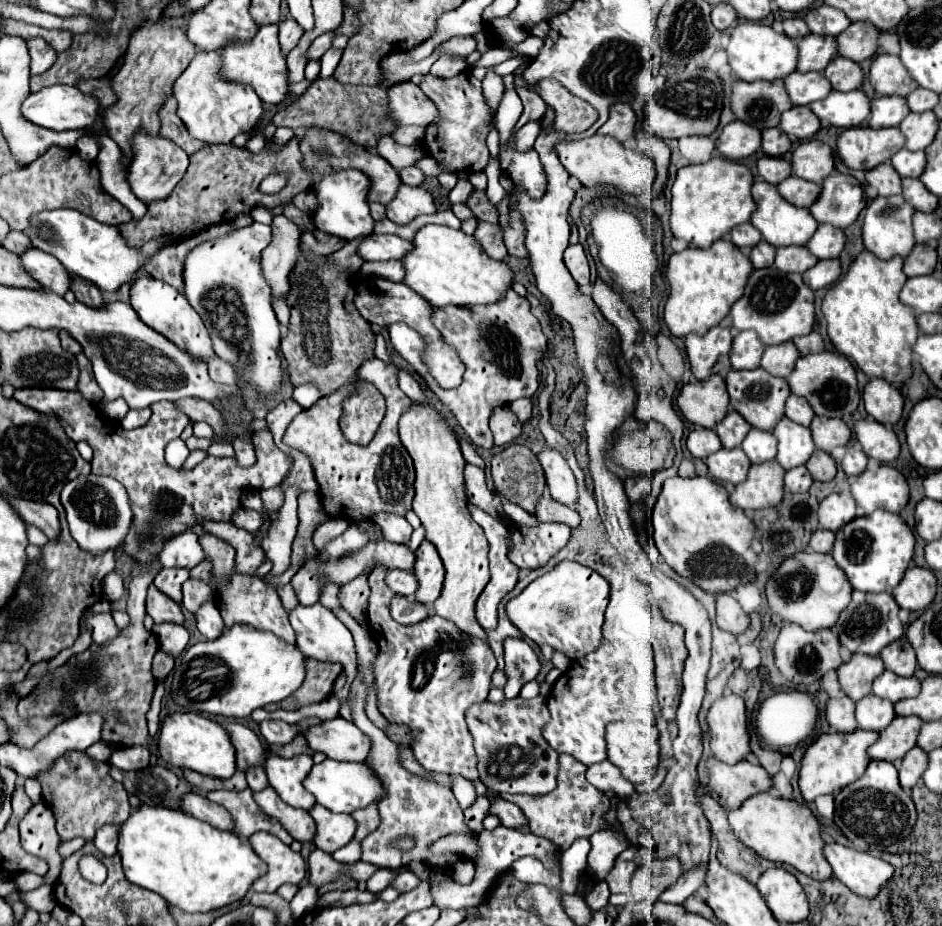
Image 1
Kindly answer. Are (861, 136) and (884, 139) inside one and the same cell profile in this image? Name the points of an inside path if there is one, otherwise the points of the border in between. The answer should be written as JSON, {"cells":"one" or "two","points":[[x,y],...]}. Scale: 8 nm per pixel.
{"cells":"one","points":[[865,134]]}

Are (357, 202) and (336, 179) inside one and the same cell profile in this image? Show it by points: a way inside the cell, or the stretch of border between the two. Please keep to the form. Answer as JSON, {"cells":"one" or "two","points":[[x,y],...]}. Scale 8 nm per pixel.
{"cells":"one","points":[[344,189]]}

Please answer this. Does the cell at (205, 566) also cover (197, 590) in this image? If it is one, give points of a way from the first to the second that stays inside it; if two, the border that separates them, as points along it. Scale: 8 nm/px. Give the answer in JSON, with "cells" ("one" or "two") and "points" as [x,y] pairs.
{"cells":"two","points":[[190,577],[202,580],[203,582],[206,582],[210,587],[212,587]]}

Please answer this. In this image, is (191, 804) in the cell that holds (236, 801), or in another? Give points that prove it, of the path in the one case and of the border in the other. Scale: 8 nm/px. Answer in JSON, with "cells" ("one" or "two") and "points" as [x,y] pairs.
{"cells":"two","points":[[206,795],[206,797],[209,800],[211,800],[211,802],[216,802],[217,804],[224,806],[232,814],[233,820],[235,821],[234,833]]}

